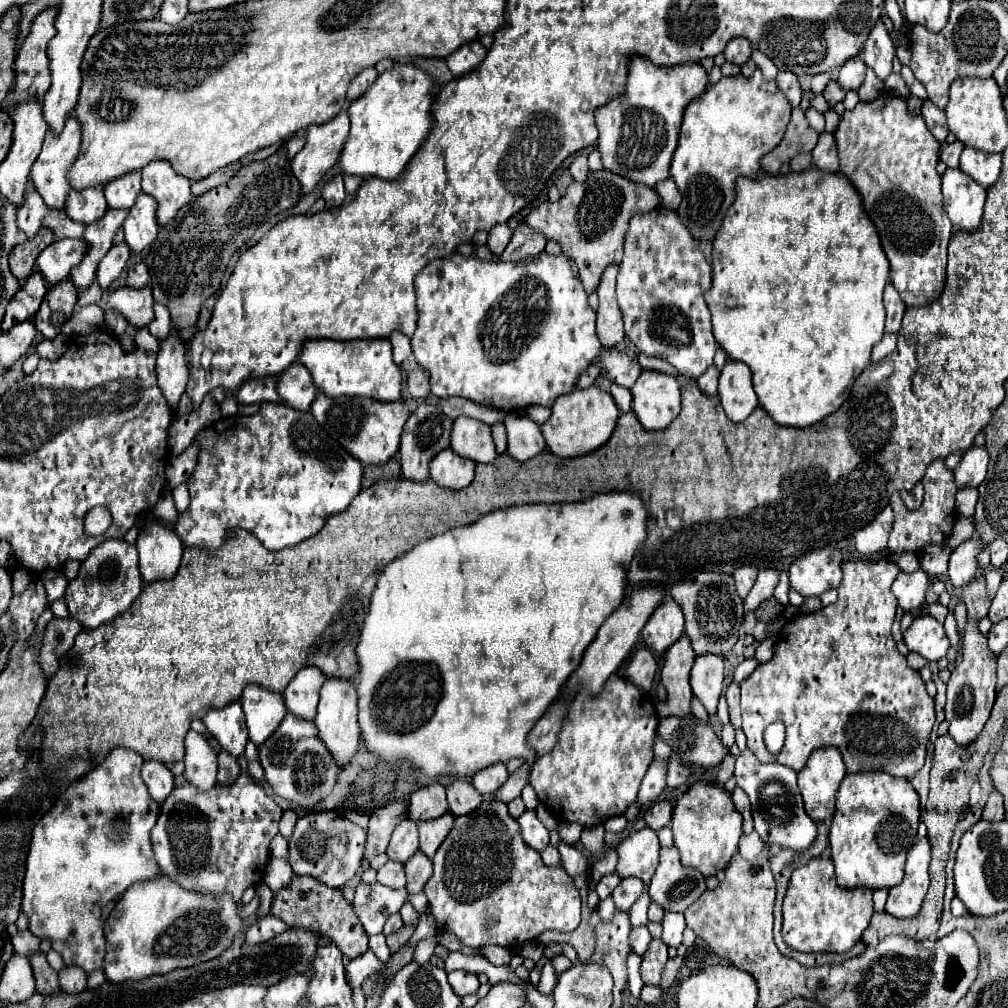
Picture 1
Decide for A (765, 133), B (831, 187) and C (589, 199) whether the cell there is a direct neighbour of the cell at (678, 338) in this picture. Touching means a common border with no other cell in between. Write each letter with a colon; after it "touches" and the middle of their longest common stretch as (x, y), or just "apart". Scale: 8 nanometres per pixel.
A: touches (686, 226)
B: touches (709, 308)
C: touches (628, 229)

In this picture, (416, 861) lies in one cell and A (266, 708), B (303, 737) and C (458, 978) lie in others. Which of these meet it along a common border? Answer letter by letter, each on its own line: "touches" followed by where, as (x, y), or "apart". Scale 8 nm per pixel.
A: apart
B: apart
C: apart

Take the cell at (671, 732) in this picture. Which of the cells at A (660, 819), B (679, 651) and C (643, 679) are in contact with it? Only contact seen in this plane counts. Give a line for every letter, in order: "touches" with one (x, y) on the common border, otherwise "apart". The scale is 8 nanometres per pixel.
A: apart
B: touches (674, 716)
C: apart

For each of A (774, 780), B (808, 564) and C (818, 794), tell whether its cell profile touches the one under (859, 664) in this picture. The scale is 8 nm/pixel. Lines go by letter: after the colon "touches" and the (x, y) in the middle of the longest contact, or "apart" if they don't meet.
A: touches (770, 762)
B: touches (842, 573)
C: touches (827, 746)

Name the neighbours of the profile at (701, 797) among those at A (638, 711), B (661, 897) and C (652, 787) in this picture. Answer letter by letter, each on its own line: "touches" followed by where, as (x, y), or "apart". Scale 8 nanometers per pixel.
A: apart
B: touches (686, 865)
C: apart

